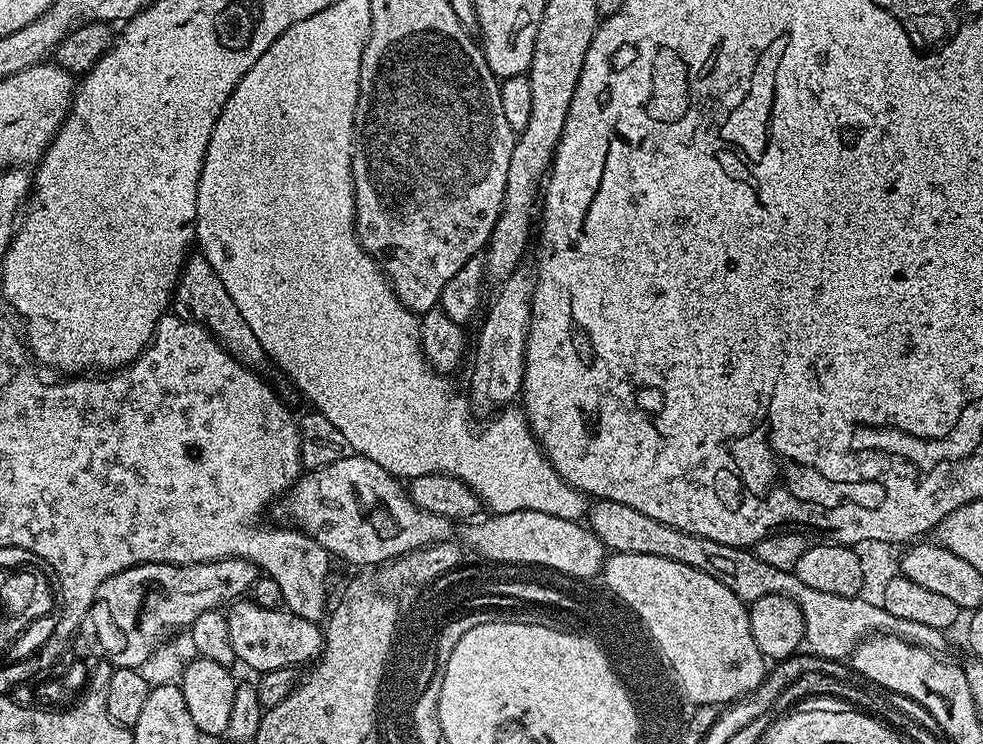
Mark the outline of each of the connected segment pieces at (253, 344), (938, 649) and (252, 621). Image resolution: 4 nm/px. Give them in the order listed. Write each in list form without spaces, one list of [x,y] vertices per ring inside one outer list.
[[[203,254],[189,255],[184,261],[176,288],[172,291],[170,308],[175,315],[193,320],[195,324],[203,324],[214,339],[241,364],[247,364],[249,368],[256,370],[261,367],[260,363],[265,363],[266,357],[258,338],[254,338],[250,326],[246,326],[246,318],[238,314],[238,306],[234,306],[234,298],[230,298],[226,286],[222,286],[222,278],[218,278],[214,266],[206,262]]]
[[[596,500],[586,513],[586,524],[604,543],[609,553],[654,554],[654,558],[670,558],[670,562],[682,562],[694,570],[702,570],[702,574],[710,574],[710,578],[718,578],[726,590],[734,590],[734,594],[742,601],[751,602],[766,594],[789,596],[802,610],[807,647],[812,647],[809,649],[815,655],[824,656],[828,660],[847,661],[852,651],[873,634],[902,636],[937,654],[943,653],[943,648],[948,644],[944,637],[947,635],[941,629],[922,626],[918,622],[906,622],[906,618],[894,618],[894,614],[887,612],[879,603],[871,604],[860,596],[822,594],[822,590],[806,586],[792,572],[777,570],[767,562],[762,562],[755,551],[726,546],[722,542],[666,526],[666,522],[658,522],[647,514],[633,510],[631,506],[622,506],[622,502]]]
[[[241,598],[231,605],[226,612],[230,626],[230,643],[234,646],[237,661],[248,668],[253,668],[256,674],[263,674],[279,668],[292,668],[296,664],[304,664],[316,655],[325,651],[324,633],[319,623],[307,620],[301,616],[293,616],[287,610],[280,608],[263,608],[255,604],[250,598]]]

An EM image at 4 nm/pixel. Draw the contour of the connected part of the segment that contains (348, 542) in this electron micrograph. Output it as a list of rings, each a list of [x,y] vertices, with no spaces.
[[[355,454],[330,465],[305,471],[288,489],[287,500],[288,516],[292,519],[289,521],[295,527],[314,537],[333,557],[341,556],[352,564],[384,564],[395,556],[407,557],[417,550],[445,543],[454,527],[452,520],[420,509],[411,500],[405,485],[397,477],[382,470],[378,462],[370,462],[370,458]]]

